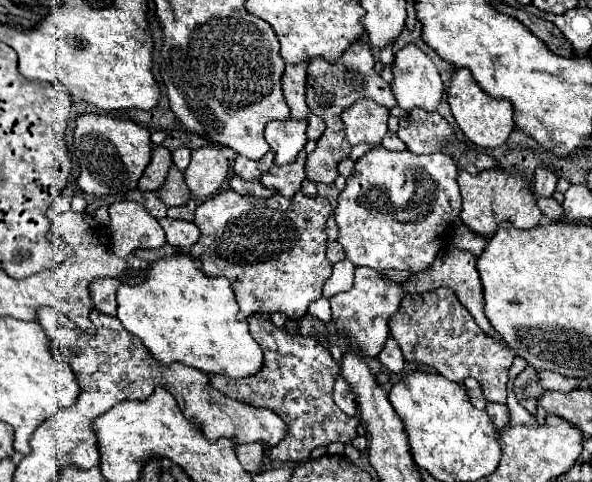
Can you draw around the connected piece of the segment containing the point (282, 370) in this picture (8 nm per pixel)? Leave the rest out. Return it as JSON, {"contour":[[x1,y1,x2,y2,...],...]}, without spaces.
{"contour":[[259,314,249,318,249,332,259,342,265,362,263,368,251,378,225,378,223,374,211,374,209,382,229,398,263,406,279,414,279,418,287,424,287,434,277,446,267,446,265,454,271,462,303,462,309,460,309,454,317,446,327,446,331,442,349,444,357,436,359,420,347,416,333,402,333,386,339,374,339,366,335,366,333,356,325,346,321,346,315,338,305,338,299,332,289,332,287,328,279,328,273,322,261,320]]}

